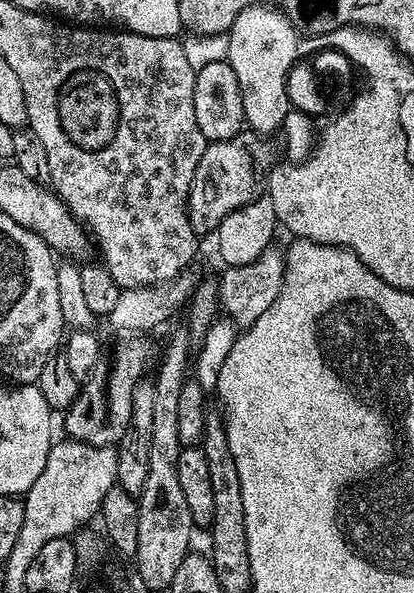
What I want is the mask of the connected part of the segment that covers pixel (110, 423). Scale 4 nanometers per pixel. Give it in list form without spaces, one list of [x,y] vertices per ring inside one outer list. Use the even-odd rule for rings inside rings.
[[[137,335],[130,340],[128,336],[118,336],[117,346],[108,350],[105,365],[105,377],[93,375],[80,386],[73,406],[64,414],[65,429],[74,441],[82,441],[95,447],[113,447],[121,442],[130,427],[129,416],[133,410],[133,392],[137,384],[155,361],[153,345],[148,336]],[[129,341],[133,341],[129,345]],[[109,357],[109,362],[108,361]]]

